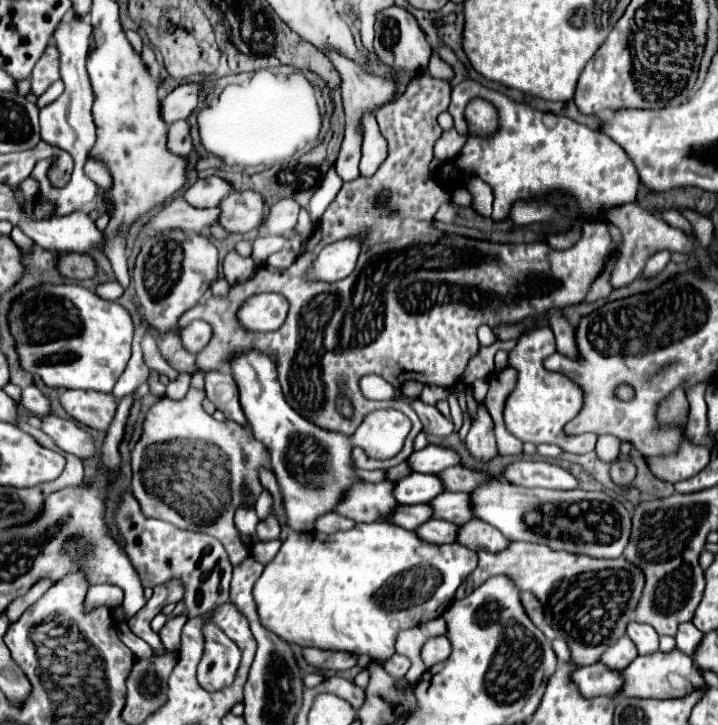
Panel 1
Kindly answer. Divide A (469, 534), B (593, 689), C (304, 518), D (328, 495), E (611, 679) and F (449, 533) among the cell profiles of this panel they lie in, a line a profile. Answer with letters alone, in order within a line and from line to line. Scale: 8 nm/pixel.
A
B E
C D
F

